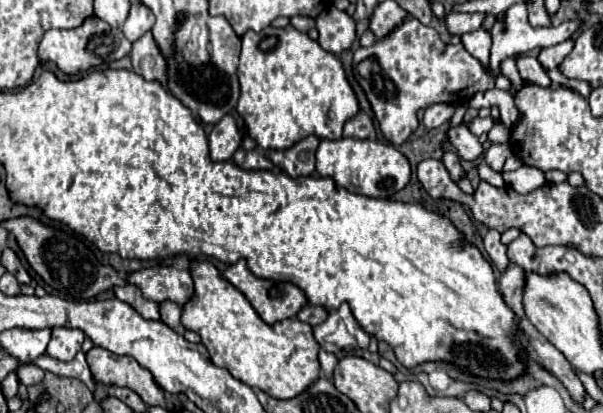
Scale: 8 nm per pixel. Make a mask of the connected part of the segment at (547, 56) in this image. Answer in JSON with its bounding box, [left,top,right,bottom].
[537,39,573,71]

